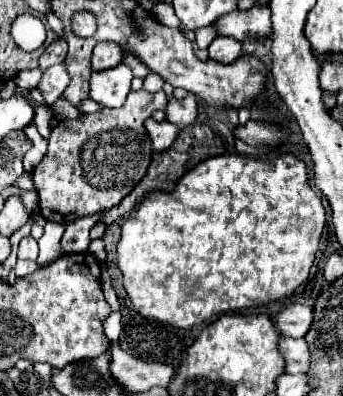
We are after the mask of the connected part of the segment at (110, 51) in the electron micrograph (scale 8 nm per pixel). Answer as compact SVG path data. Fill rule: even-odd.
M99 42L93 48L93 70L109 70L113 66L119 66L123 60L123 50L115 42Z

